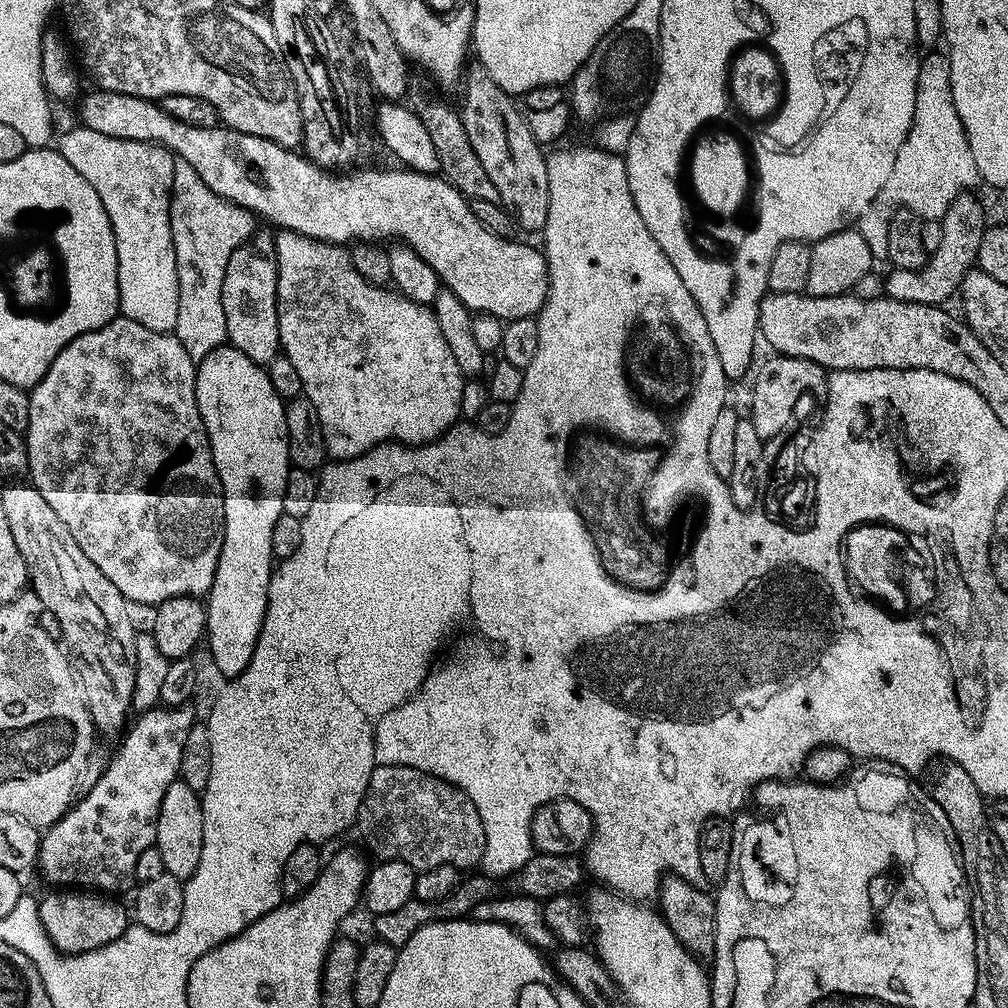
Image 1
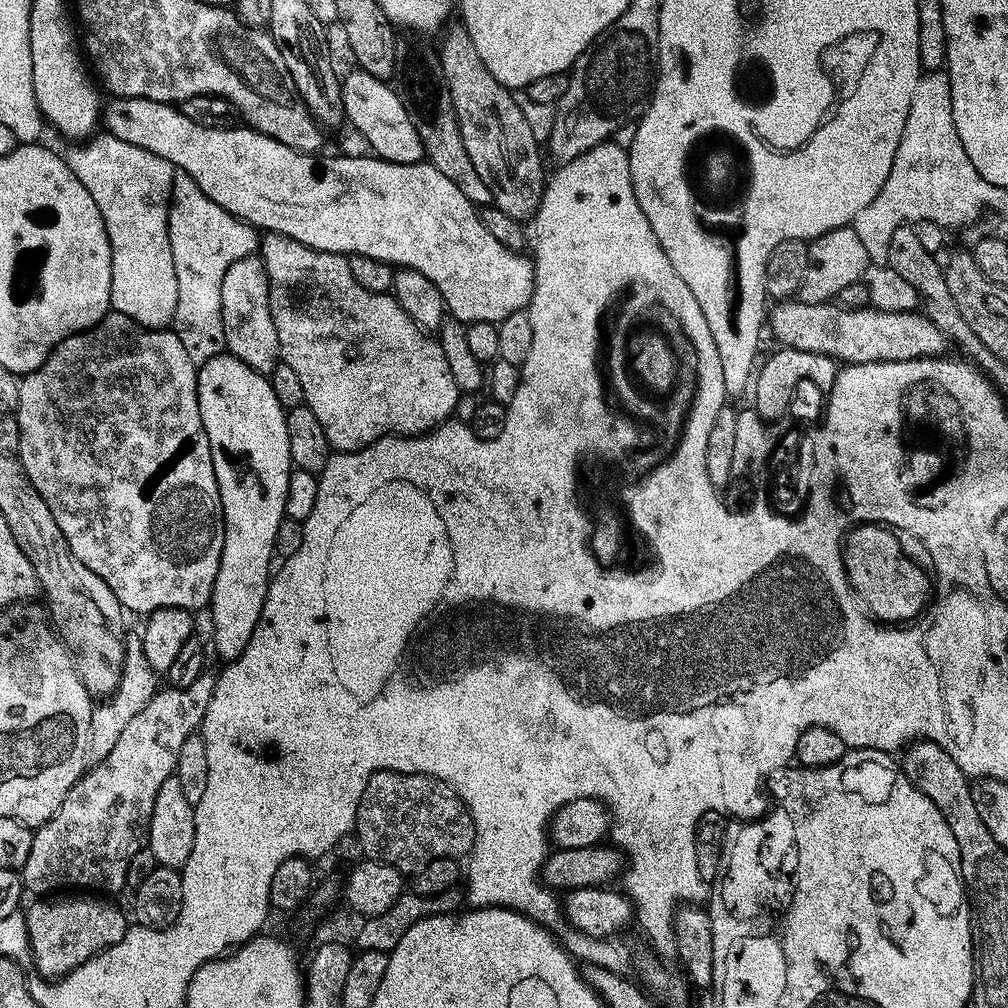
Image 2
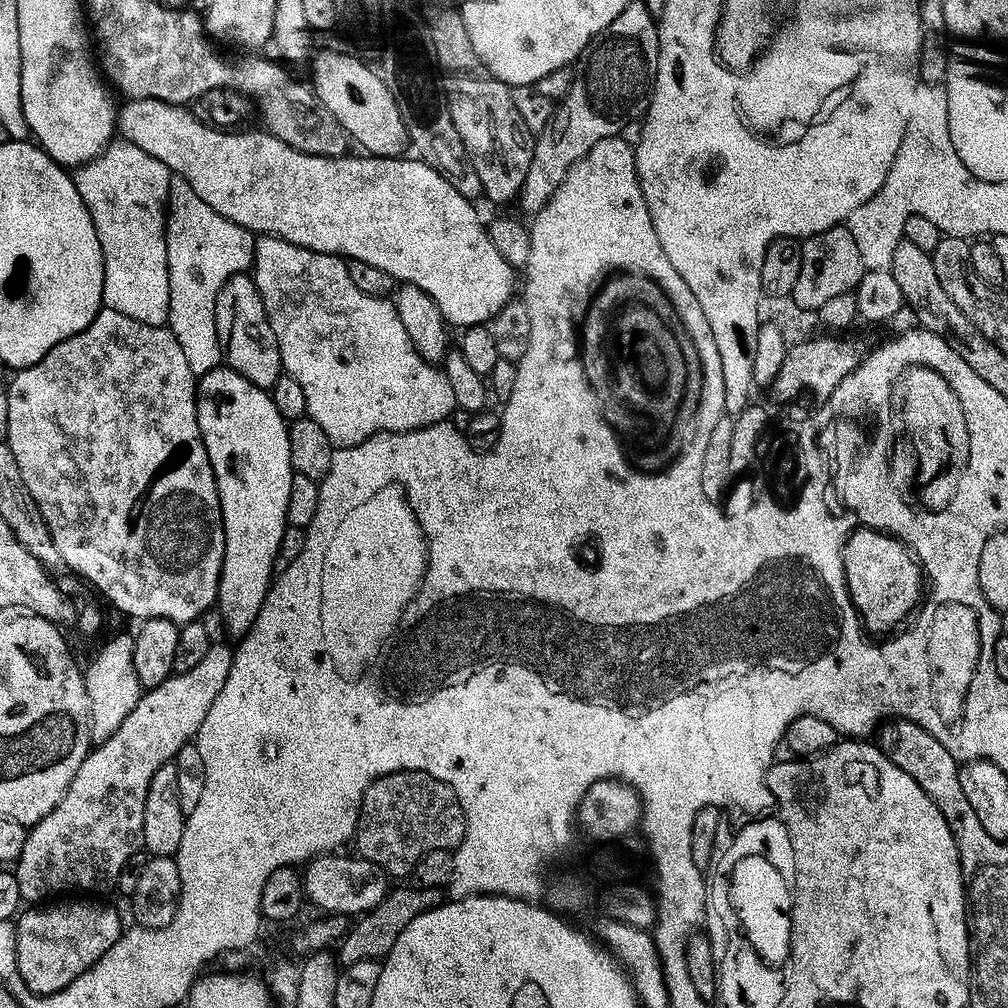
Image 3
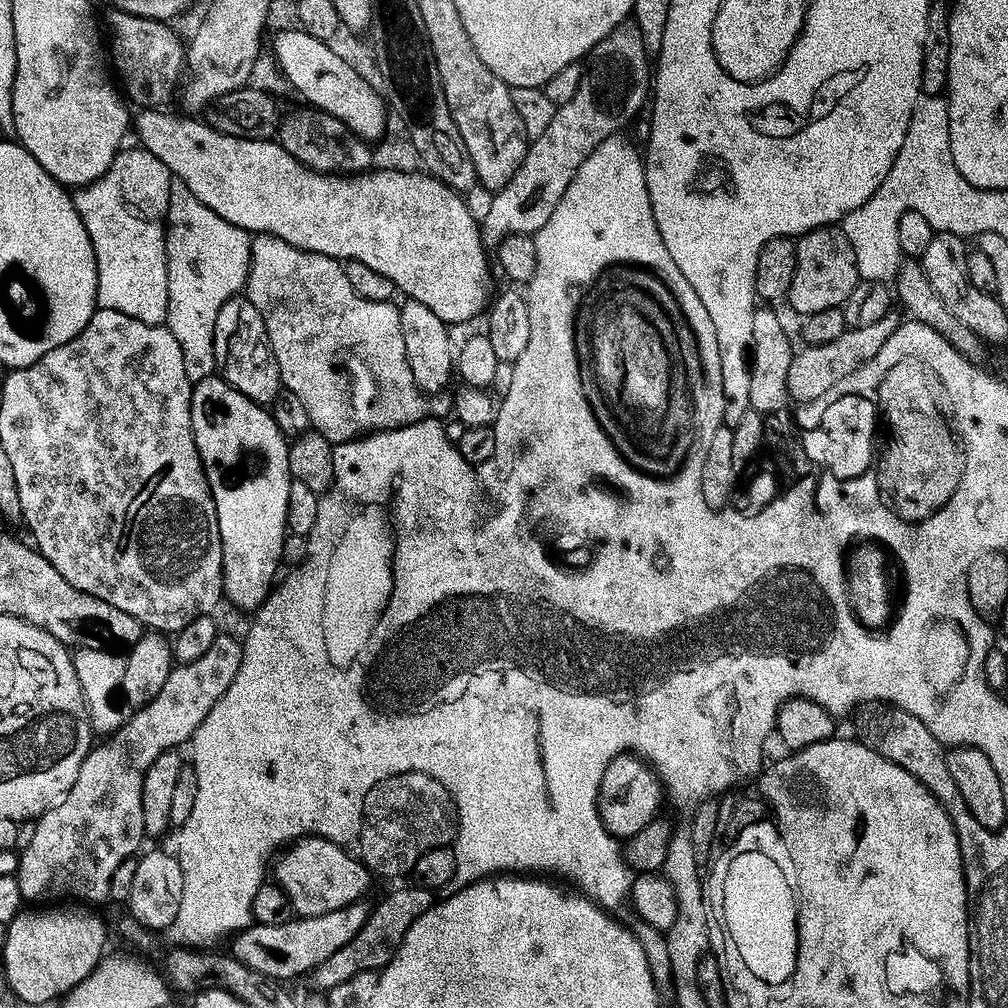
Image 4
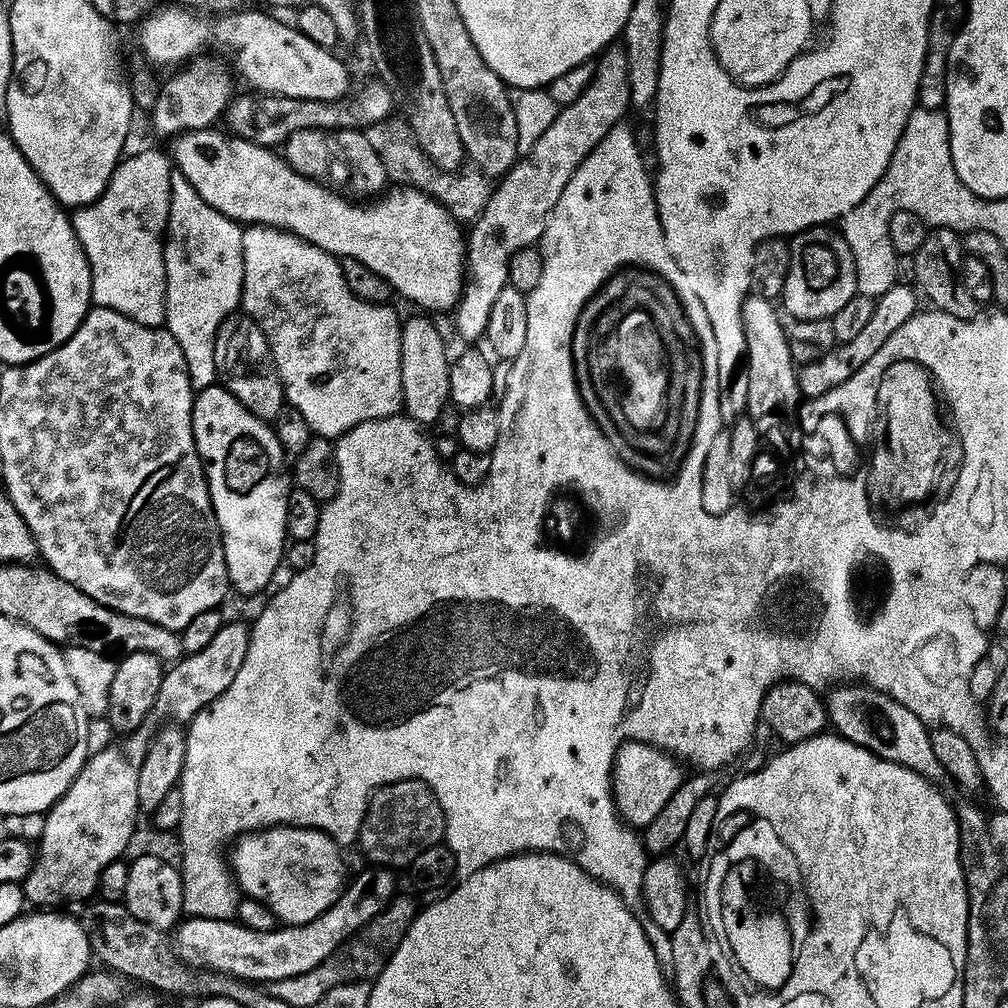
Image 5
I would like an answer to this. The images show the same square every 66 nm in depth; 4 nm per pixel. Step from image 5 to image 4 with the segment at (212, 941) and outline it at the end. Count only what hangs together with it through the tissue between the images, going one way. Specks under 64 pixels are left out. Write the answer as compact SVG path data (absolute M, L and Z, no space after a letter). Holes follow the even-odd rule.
M356 900L342 910L330 910L330 914L291 918L280 925L253 923L231 937L231 955L272 982L286 982L282 980L292 980L303 972L311 973L362 930L370 911L366 905L364 900Z

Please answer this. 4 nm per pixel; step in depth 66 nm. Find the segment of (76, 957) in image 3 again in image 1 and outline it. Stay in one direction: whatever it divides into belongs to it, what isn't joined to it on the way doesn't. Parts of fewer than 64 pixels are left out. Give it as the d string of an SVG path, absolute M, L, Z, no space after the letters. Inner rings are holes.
M58 890L39 901L39 918L42 921L50 942L61 954L75 954L98 950L110 942L114 942L130 926L129 913L125 912L113 901L113 897L105 893L97 893L90 890L68 890L66 894L60 894Z

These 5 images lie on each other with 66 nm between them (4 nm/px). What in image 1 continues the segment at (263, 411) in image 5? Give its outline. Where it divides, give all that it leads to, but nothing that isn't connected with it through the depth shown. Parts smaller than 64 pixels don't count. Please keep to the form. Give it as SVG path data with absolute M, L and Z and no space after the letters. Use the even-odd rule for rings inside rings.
M257 231L251 237L249 246L242 246L230 254L230 262L226 262L226 278L222 282L222 314L226 314L227 343L233 348L242 350L246 358L255 364L266 366L281 355L280 335L278 334L278 314L276 313L276 262L274 256L274 236L270 231Z

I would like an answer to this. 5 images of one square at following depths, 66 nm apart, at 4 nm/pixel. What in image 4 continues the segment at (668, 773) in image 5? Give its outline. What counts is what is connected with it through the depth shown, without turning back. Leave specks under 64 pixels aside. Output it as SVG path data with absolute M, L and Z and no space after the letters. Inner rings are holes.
M621 754L608 763L602 774L596 809L611 836L627 838L638 834L642 826L657 819L660 796L662 800L662 785L651 767L635 754Z

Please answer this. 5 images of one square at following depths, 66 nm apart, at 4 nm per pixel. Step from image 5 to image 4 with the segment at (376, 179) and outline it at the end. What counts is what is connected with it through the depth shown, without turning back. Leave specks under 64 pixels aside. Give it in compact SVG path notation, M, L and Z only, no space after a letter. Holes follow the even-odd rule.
M303 106L280 121L279 143L307 168L325 174L359 174L373 167L373 149L355 136L338 118L311 106Z

